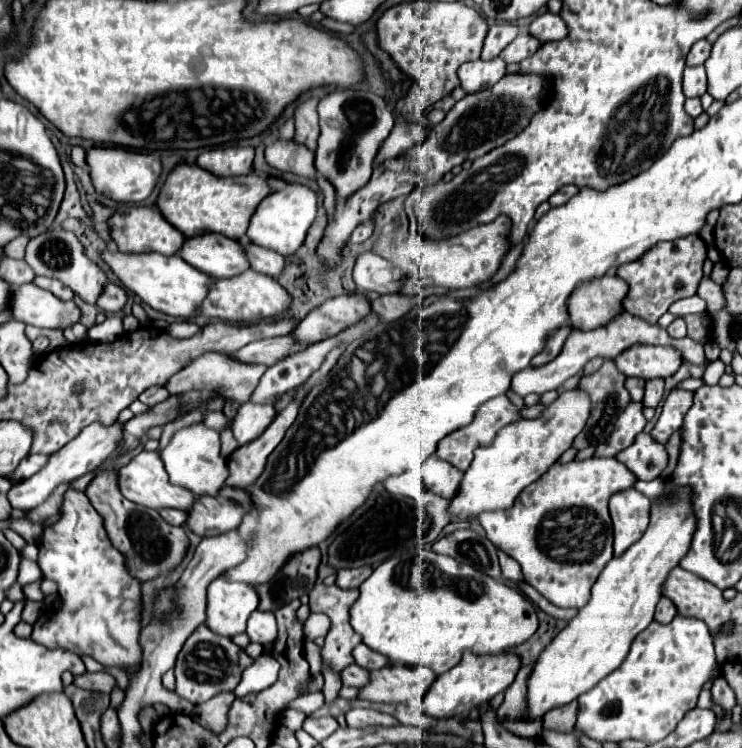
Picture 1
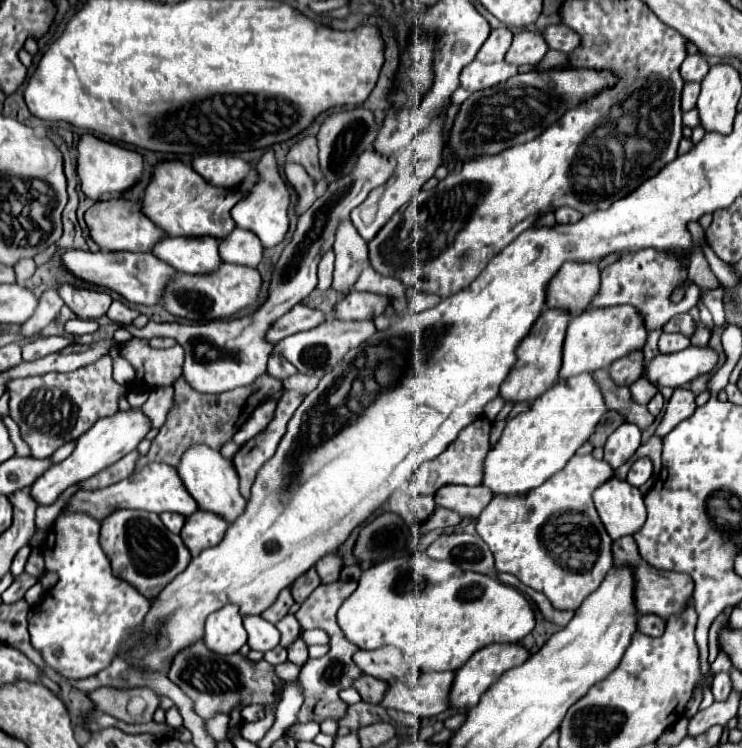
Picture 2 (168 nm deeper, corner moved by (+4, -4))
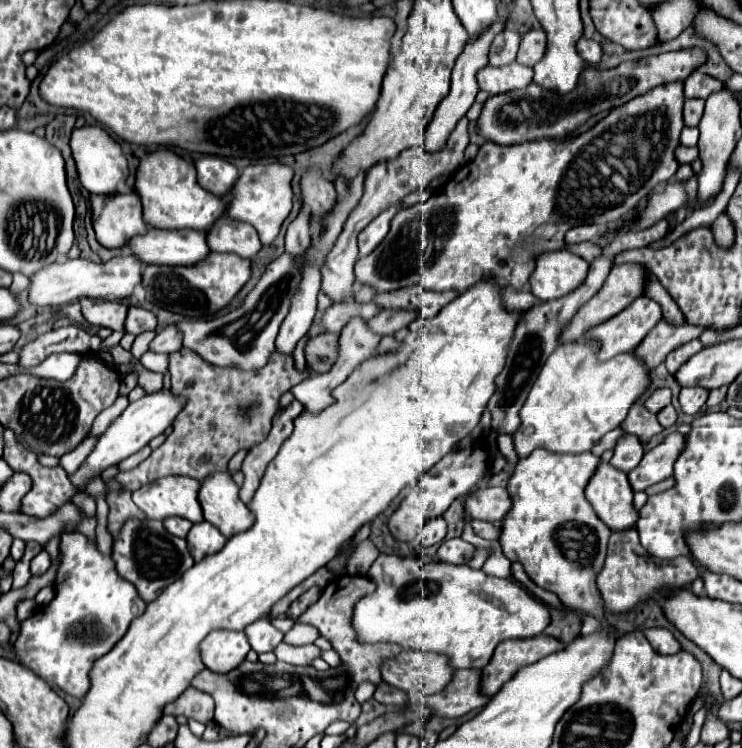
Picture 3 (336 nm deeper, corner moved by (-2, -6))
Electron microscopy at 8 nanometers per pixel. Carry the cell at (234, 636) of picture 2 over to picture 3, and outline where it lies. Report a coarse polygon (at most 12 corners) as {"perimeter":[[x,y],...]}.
{"perimeter":[[210,632],[198,646],[204,666],[228,674],[244,662],[244,632]]}

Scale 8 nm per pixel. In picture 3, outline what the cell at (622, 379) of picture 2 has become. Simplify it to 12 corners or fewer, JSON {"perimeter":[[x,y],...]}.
{"perimeter":[[662,318],[634,350],[650,370],[704,332]]}

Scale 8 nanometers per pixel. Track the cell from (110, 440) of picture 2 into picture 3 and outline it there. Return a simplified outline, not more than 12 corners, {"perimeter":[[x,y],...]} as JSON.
{"perimeter":[[146,394],[100,436],[72,476],[84,490],[94,474],[162,434],[184,396]]}

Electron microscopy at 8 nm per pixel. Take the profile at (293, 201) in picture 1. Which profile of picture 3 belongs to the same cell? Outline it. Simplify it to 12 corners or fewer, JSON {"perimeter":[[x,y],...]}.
{"perimeter":[[246,166],[228,216],[272,244],[292,208],[294,170]]}

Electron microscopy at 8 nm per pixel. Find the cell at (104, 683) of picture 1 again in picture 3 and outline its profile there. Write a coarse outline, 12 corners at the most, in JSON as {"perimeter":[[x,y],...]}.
{"perimeter":[[188,688],[164,714],[212,722],[214,700]]}

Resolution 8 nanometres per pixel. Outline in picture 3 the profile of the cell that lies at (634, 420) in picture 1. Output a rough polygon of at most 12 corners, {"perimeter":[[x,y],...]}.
{"perimeter":[[624,434],[610,464],[630,472],[644,450],[636,436]]}

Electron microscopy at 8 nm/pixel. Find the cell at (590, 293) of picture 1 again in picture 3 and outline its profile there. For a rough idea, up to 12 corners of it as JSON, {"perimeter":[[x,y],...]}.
{"perimeter":[[568,250],[536,256],[530,292],[558,300],[576,290],[588,262]]}

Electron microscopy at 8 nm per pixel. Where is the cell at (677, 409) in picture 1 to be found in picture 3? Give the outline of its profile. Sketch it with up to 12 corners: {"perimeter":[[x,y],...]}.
{"perimeter":[[682,388],[684,414],[698,414],[708,400],[708,388]]}

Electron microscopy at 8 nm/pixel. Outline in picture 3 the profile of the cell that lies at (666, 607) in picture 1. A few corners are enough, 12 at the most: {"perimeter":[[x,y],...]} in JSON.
{"perimeter":[[664,628],[644,632],[650,646],[666,656],[678,654],[680,644]]}

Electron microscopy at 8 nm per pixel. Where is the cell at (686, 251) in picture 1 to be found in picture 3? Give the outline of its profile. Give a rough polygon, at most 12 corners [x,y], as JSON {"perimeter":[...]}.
{"perimeter":[[642,264],[614,266],[560,342],[576,342],[644,294]]}

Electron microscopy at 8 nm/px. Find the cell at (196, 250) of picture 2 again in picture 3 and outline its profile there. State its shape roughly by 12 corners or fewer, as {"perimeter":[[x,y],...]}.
{"perimeter":[[160,230],[126,244],[144,264],[192,266],[208,254],[206,232]]}

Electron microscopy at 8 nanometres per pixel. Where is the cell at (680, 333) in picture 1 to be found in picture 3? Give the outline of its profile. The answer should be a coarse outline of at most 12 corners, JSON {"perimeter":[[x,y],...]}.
{"perimeter":[[690,340],[666,358],[666,368],[674,376],[690,356],[704,348],[702,342]]}

